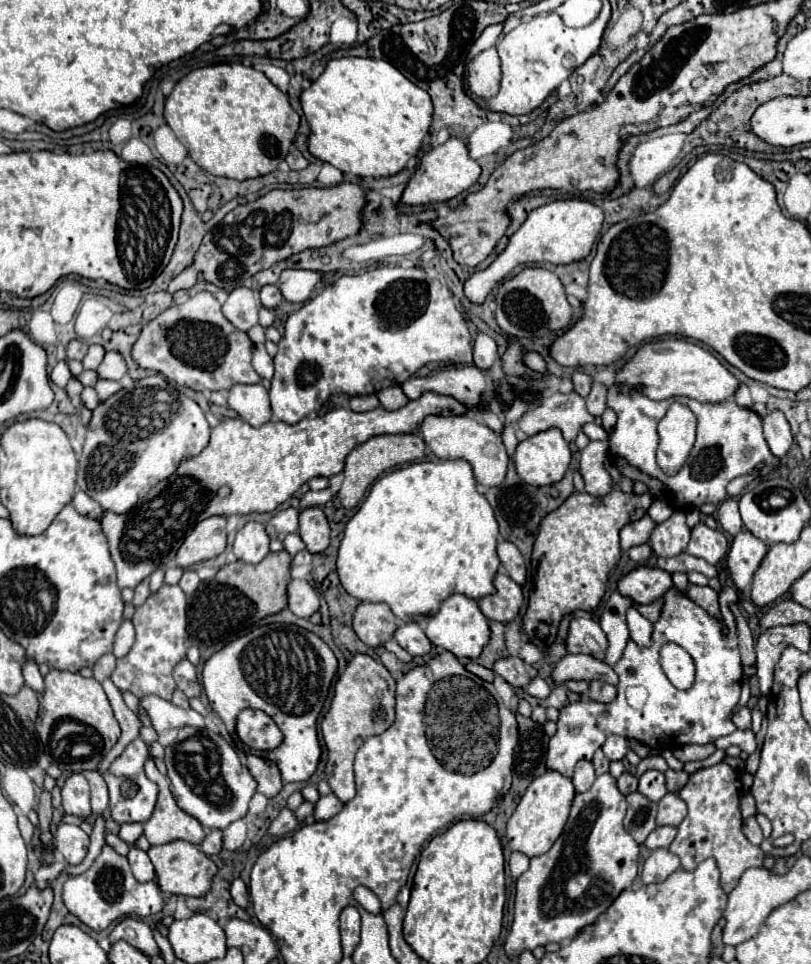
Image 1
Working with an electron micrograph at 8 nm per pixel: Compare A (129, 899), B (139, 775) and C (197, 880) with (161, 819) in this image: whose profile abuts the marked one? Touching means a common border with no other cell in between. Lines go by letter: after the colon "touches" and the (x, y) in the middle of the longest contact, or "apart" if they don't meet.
A: apart
B: touches (157, 787)
C: touches (175, 840)

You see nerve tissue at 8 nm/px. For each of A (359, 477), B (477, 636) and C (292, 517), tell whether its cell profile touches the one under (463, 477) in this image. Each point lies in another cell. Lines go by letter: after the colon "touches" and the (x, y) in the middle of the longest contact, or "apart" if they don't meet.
A: touches (409, 463)
B: touches (449, 596)
C: apart

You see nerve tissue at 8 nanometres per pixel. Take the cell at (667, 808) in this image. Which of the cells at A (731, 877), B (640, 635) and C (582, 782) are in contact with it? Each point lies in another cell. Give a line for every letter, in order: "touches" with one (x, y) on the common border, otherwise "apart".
A: touches (686, 806)
B: apart
C: apart

